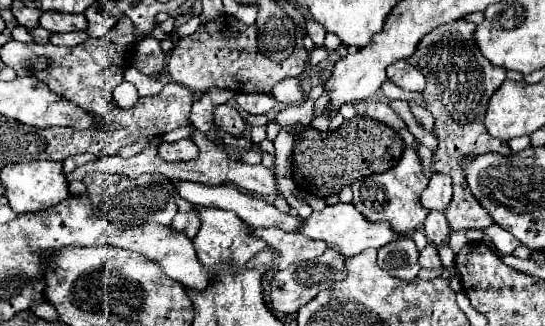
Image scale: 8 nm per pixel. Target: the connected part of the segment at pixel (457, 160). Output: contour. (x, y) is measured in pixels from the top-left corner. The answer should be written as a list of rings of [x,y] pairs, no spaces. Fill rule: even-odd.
[[[465,19],[447,23],[425,35],[417,47],[417,53],[407,59],[413,65],[419,59],[419,71],[423,71],[427,85],[431,85],[431,89],[423,91],[423,99],[425,99],[425,109],[435,119],[433,133],[437,137],[437,149],[433,151],[433,171],[449,175],[453,181],[453,201],[444,211],[453,231],[485,229],[487,225],[493,223],[491,215],[483,207],[479,207],[479,201],[475,201],[475,197],[467,189],[461,171],[461,161],[473,153],[475,155],[511,153],[509,145],[501,139],[491,137],[483,125],[487,103],[491,95],[497,91],[497,87],[505,81],[505,69],[493,67],[491,63],[487,63],[487,59],[483,59],[483,55],[479,53],[473,41],[473,33],[475,33],[475,25],[467,23]]]

